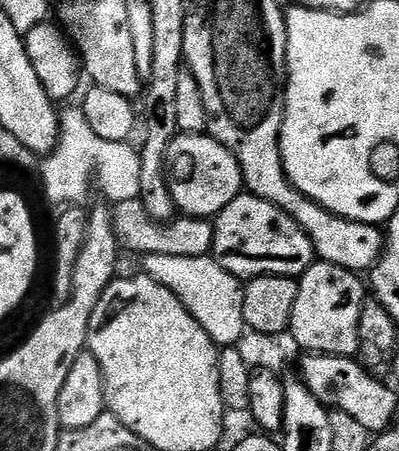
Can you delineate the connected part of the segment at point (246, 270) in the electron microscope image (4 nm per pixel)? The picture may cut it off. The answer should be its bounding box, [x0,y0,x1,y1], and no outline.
[211,192,317,280]

